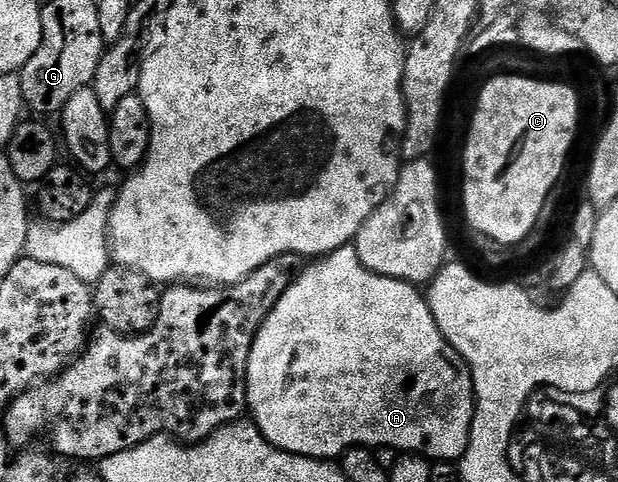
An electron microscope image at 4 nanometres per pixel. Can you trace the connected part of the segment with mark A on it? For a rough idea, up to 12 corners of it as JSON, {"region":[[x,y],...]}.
{"region":[[346,246],[275,302],[248,415],[312,460],[457,462],[477,399],[420,287]]}

